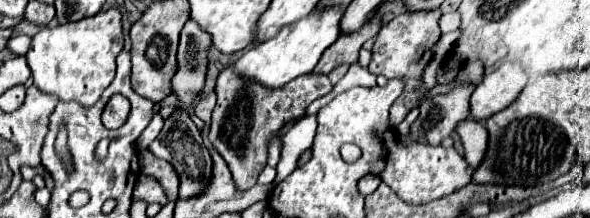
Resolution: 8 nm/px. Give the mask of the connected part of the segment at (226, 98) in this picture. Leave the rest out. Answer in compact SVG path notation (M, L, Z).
M223 69L217 79L217 107L213 109L213 123L209 131L209 141L217 149L217 153L227 161L233 179L237 179L239 189L249 189L257 183L257 175L263 171L267 161L265 143L277 133L287 121L301 117L309 103L317 97L329 93L333 89L331 81L325 75L303 75L293 83L281 87L281 91L263 91L255 83L245 83L231 73L231 69Z

